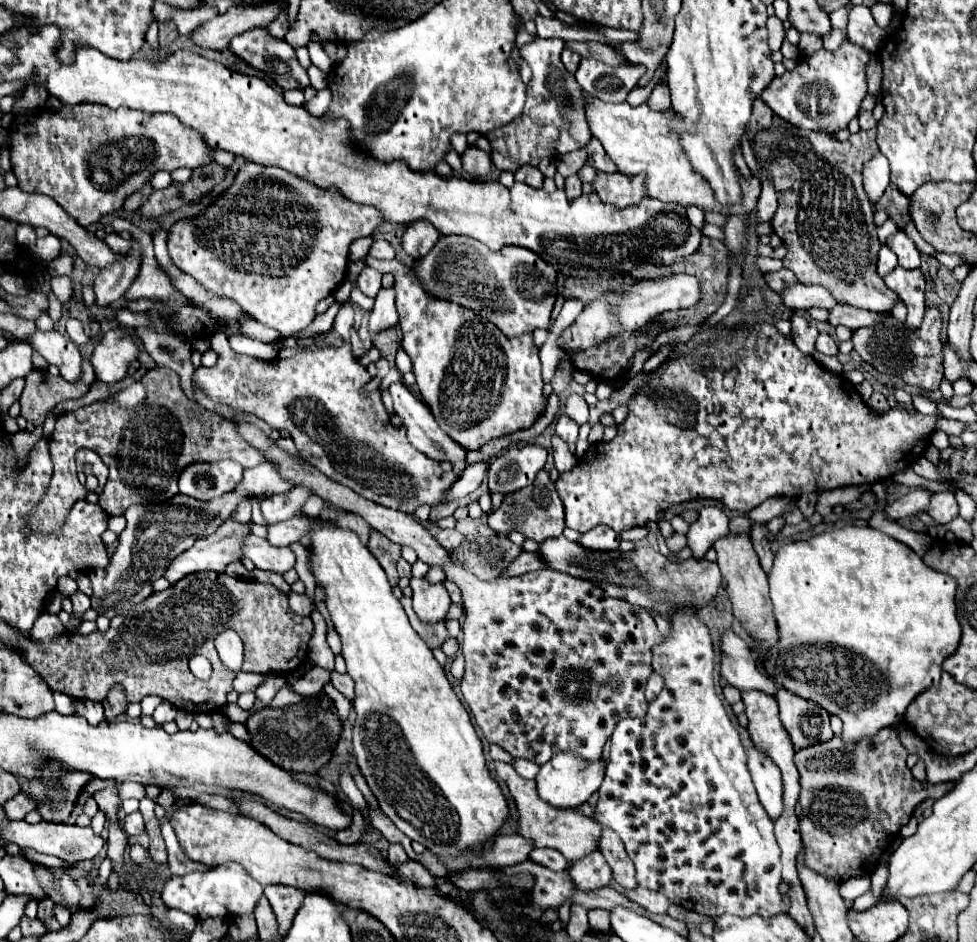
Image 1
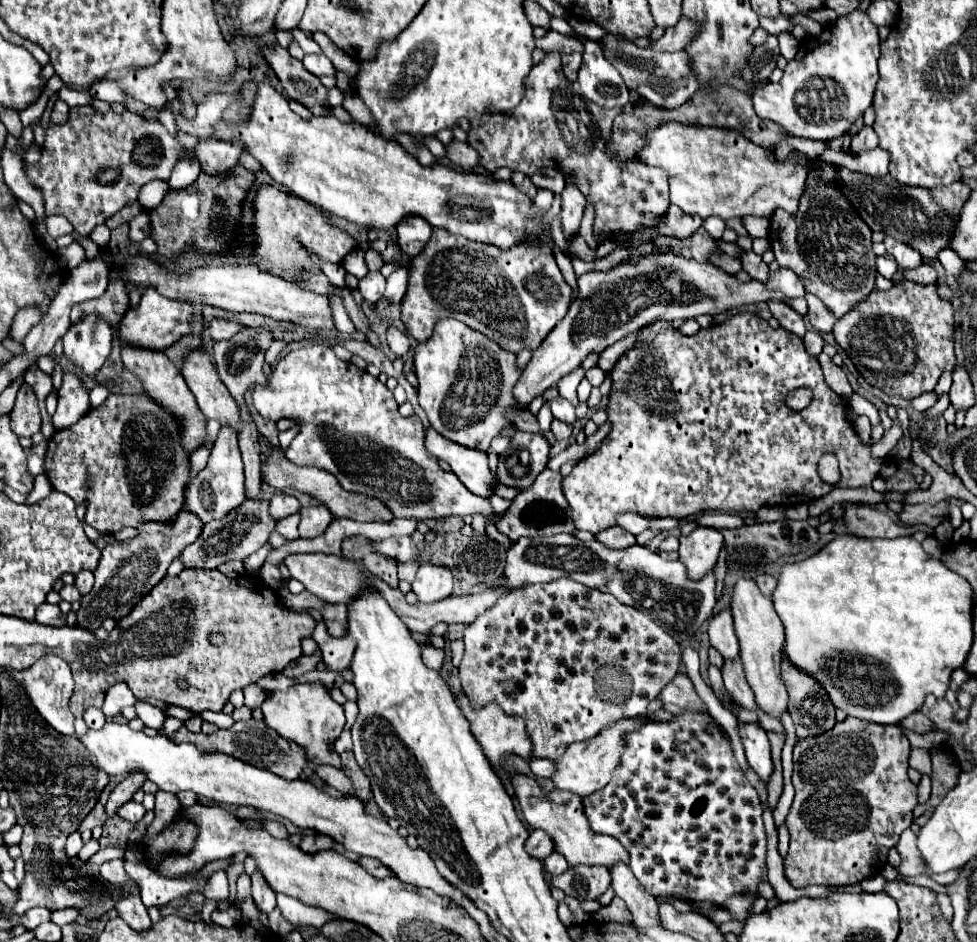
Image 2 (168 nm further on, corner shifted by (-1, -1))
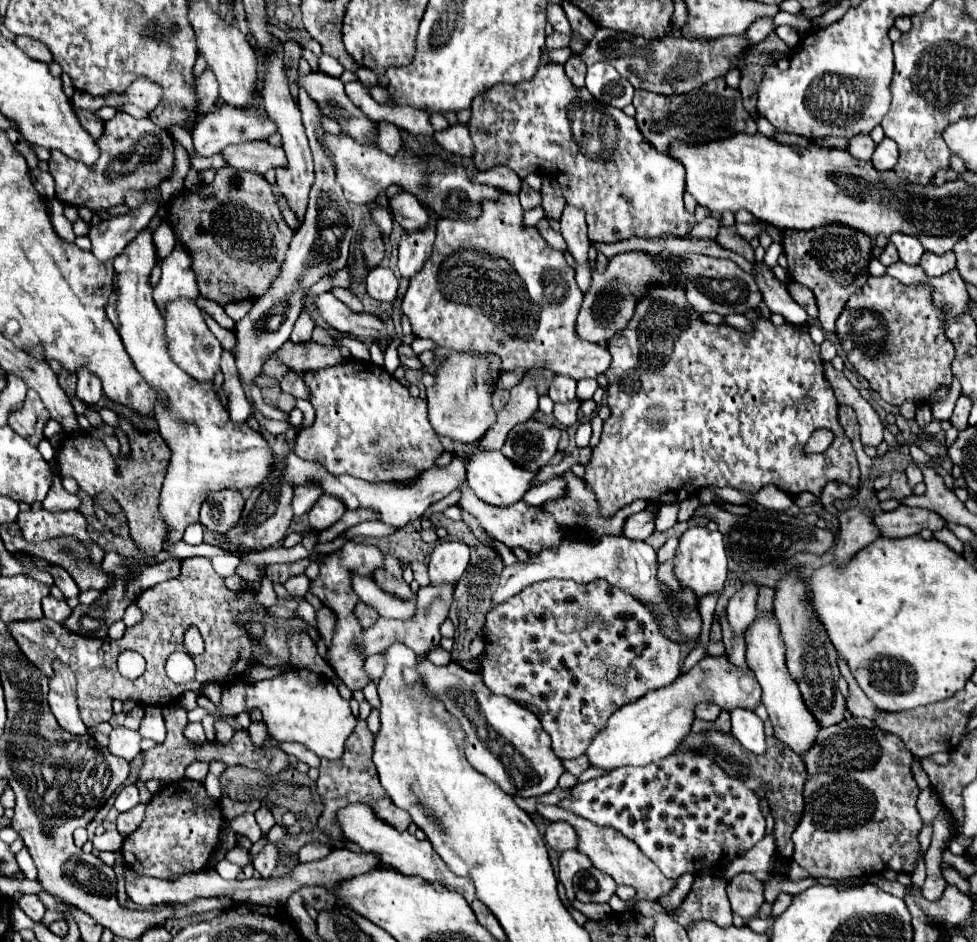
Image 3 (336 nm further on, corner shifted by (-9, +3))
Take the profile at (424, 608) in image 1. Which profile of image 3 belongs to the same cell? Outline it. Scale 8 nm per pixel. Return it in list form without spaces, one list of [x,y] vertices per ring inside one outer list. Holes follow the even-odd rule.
[[[440,542],[430,558],[432,584],[458,584],[470,560],[470,550],[464,542]]]

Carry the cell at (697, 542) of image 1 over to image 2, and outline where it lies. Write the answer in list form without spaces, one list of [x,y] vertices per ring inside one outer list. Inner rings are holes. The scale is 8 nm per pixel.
[[[698,526],[692,534],[688,534],[686,538],[680,536],[680,562],[686,566],[686,574],[690,580],[702,580],[710,568],[716,566],[718,556],[720,556],[720,548],[722,548],[722,534],[716,528],[702,528]]]

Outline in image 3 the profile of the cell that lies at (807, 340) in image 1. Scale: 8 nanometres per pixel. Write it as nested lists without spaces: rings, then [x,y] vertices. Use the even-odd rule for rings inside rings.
[[[762,262],[754,264],[756,268],[756,282],[764,294],[764,302],[770,308],[770,312],[782,314],[788,322],[792,324],[806,324],[808,314],[804,312],[802,306],[798,306],[798,302],[788,294],[786,286],[782,286],[776,276],[772,274],[772,270],[768,266],[764,266]]]

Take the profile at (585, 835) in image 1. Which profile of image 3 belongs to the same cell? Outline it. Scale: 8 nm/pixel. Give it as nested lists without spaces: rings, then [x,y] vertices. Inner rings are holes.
[[[538,804],[536,812],[538,812],[540,816],[544,816],[546,820],[552,820],[552,822],[562,820],[562,822],[572,824],[572,828],[574,828],[576,834],[578,834],[578,848],[576,848],[576,850],[582,852],[582,854],[586,854],[598,870],[610,874],[610,876],[616,880],[616,884],[634,886],[636,892],[638,892],[638,898],[658,900],[662,894],[666,894],[668,890],[672,890],[672,888],[676,886],[676,880],[668,880],[666,876],[662,876],[662,872],[660,872],[646,856],[642,856],[640,848],[638,848],[632,840],[628,840],[622,832],[618,832],[618,830],[614,830],[614,828],[608,828],[608,826],[592,824],[590,820],[580,818],[580,816],[576,816],[574,812],[562,808],[562,806]]]

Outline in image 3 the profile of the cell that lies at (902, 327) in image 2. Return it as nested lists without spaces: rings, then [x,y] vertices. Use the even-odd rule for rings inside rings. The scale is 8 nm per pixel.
[[[886,274],[870,278],[862,292],[850,296],[836,320],[836,336],[850,364],[870,382],[882,400],[894,406],[914,400],[922,406],[938,386],[950,384],[954,378],[954,344],[944,332],[946,316],[948,310],[934,304],[930,284],[904,286]]]

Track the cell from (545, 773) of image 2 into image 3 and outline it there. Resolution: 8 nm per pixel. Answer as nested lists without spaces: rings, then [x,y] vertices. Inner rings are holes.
[[[580,756],[580,758],[574,758],[574,760],[562,760],[562,766],[564,766],[564,770],[568,770],[570,774],[580,776],[580,774],[588,768],[588,760],[586,760],[586,756]]]

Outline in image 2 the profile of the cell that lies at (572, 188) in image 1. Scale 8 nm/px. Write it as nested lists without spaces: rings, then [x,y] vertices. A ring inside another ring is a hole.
[[[566,184],[566,188],[562,190],[562,210],[560,210],[560,222],[566,240],[572,240],[578,234],[584,208],[586,198],[582,196],[582,192],[576,186]]]

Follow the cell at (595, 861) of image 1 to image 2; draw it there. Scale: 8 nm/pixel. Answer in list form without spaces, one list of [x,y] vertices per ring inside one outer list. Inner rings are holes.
[[[572,866],[552,878],[552,886],[576,900],[598,900],[610,888],[610,872],[598,866]]]

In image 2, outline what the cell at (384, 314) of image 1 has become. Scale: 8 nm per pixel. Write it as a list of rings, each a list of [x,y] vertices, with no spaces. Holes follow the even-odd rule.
[[[406,258],[404,266],[400,266],[398,270],[394,270],[386,278],[384,298],[388,302],[400,302],[404,298],[404,292],[406,292],[406,286],[408,286],[408,274],[410,274],[410,258]]]

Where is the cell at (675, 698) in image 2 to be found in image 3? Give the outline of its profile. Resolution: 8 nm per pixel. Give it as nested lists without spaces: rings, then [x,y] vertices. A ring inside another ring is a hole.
[[[704,702],[696,704],[696,708],[694,708],[694,714],[700,720],[716,720],[720,712],[722,712],[722,708],[718,708],[716,704],[704,704]]]

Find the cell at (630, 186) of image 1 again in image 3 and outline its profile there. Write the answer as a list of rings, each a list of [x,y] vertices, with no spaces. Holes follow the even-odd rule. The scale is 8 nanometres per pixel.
[[[554,62],[540,64],[536,76],[530,82],[524,82],[524,84],[516,84],[516,86],[514,84],[496,84],[494,88],[490,88],[490,92],[486,92],[482,96],[476,96],[470,110],[472,110],[472,118],[468,122],[468,130],[470,130],[470,136],[474,140],[474,148],[476,148],[476,152],[474,152],[474,164],[476,164],[476,168],[478,170],[490,170],[490,168],[494,168],[498,164],[504,164],[504,166],[512,168],[520,178],[526,178],[530,172],[534,172],[534,174],[558,180],[558,184],[564,190],[564,198],[568,200],[568,204],[586,210],[588,236],[590,236],[592,242],[614,244],[614,242],[620,242],[620,240],[628,240],[632,236],[638,236],[638,238],[658,238],[662,234],[684,236],[686,232],[690,232],[694,228],[694,216],[684,210],[684,202],[682,202],[682,194],[684,194],[684,186],[686,186],[682,164],[678,164],[674,158],[670,158],[670,156],[666,156],[662,152],[656,152],[644,140],[644,136],[640,134],[634,118],[626,116],[618,108],[598,104],[598,100],[594,100],[594,96],[586,88],[574,88],[574,84],[570,84],[570,78],[566,76],[562,64],[554,64]]]

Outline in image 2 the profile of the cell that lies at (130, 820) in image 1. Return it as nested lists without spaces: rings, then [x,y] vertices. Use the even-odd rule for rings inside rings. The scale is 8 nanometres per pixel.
[[[130,800],[130,802],[126,802],[126,804],[122,804],[120,808],[118,808],[118,816],[120,818],[124,818],[124,820],[128,820],[128,822],[138,822],[142,816],[144,816],[144,806],[142,804],[138,804],[138,802],[134,802],[134,800]]]

